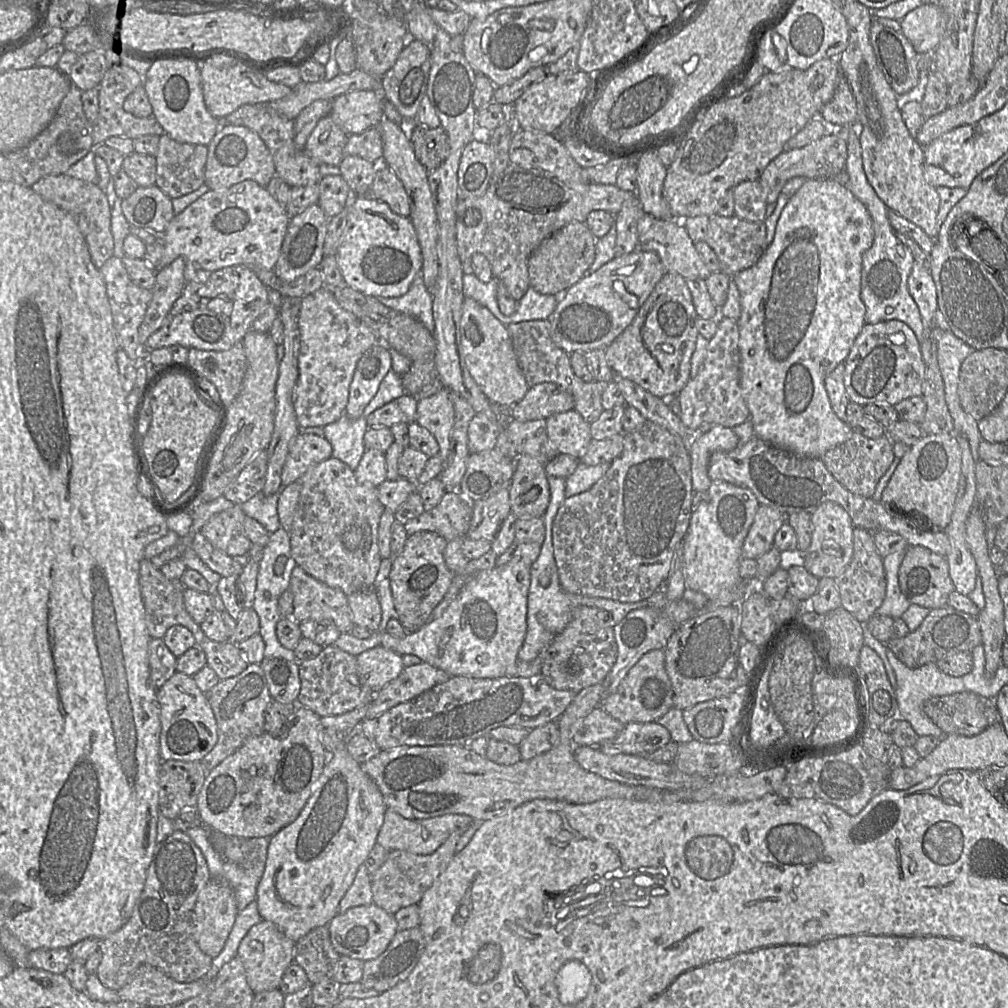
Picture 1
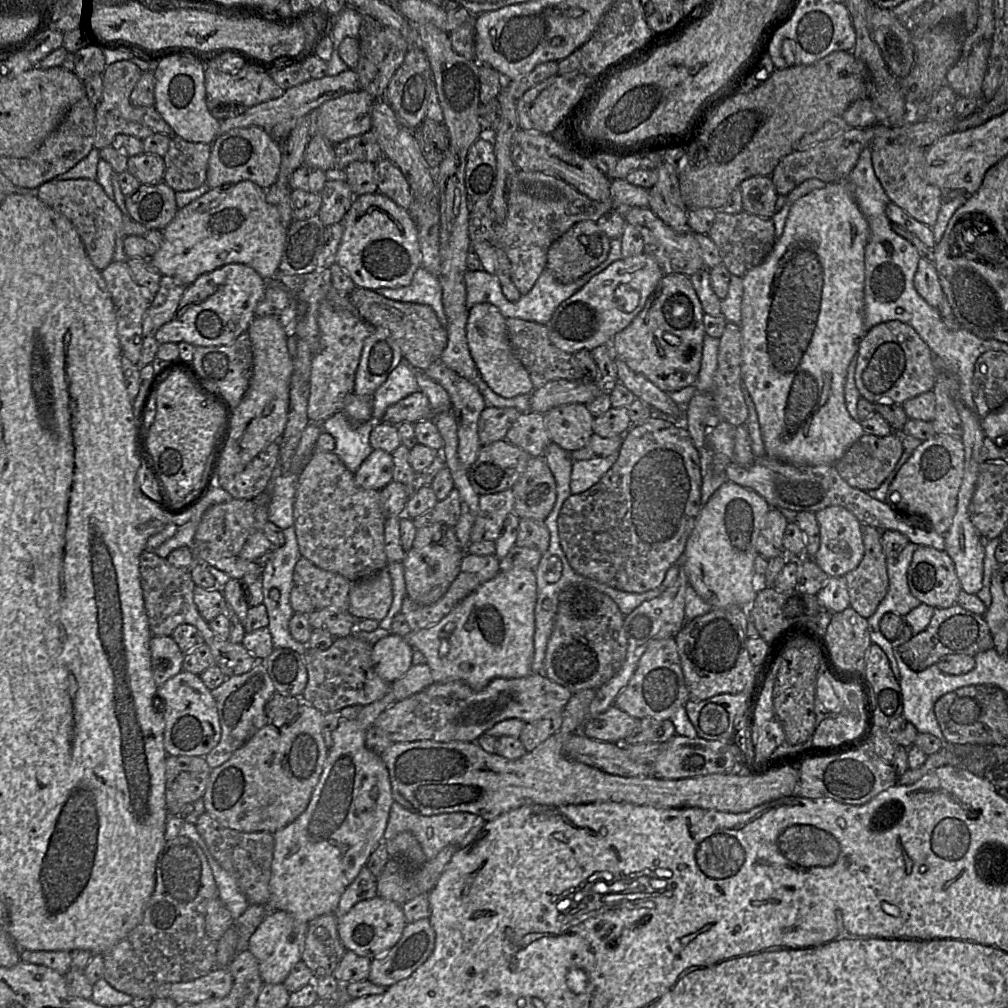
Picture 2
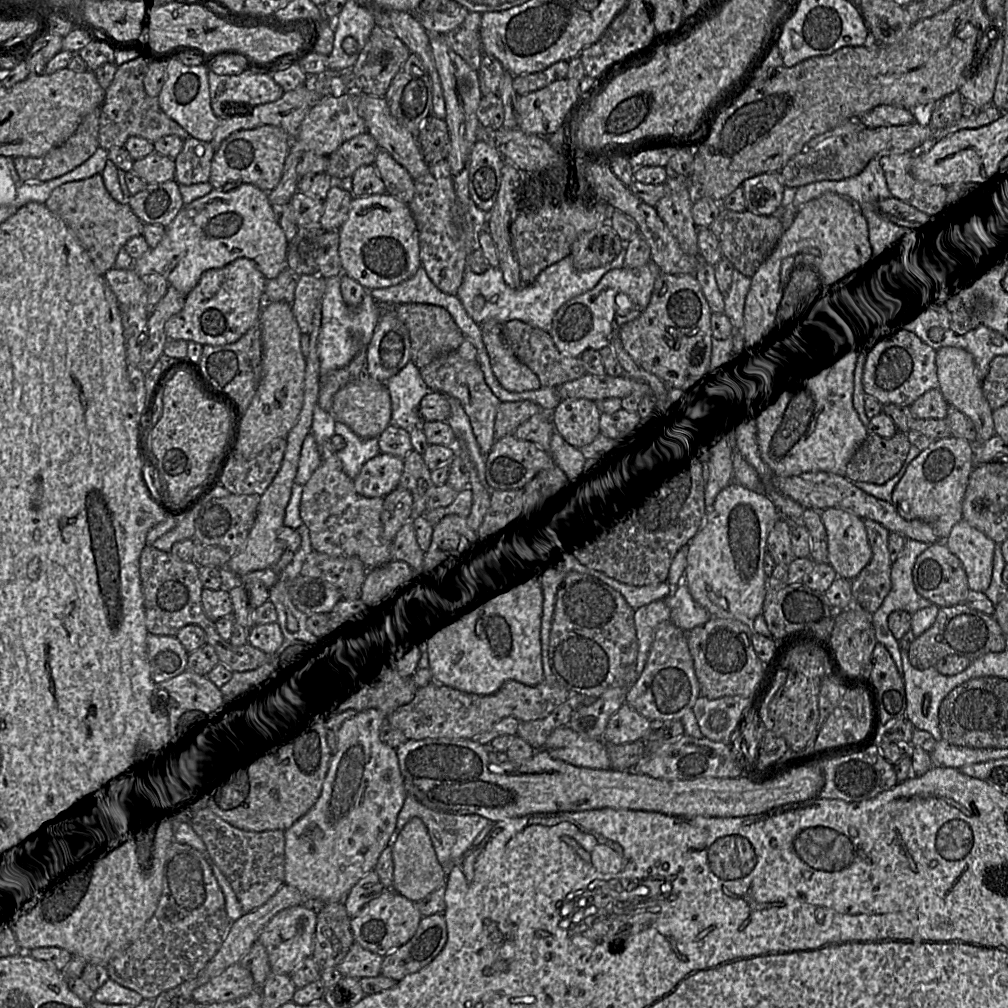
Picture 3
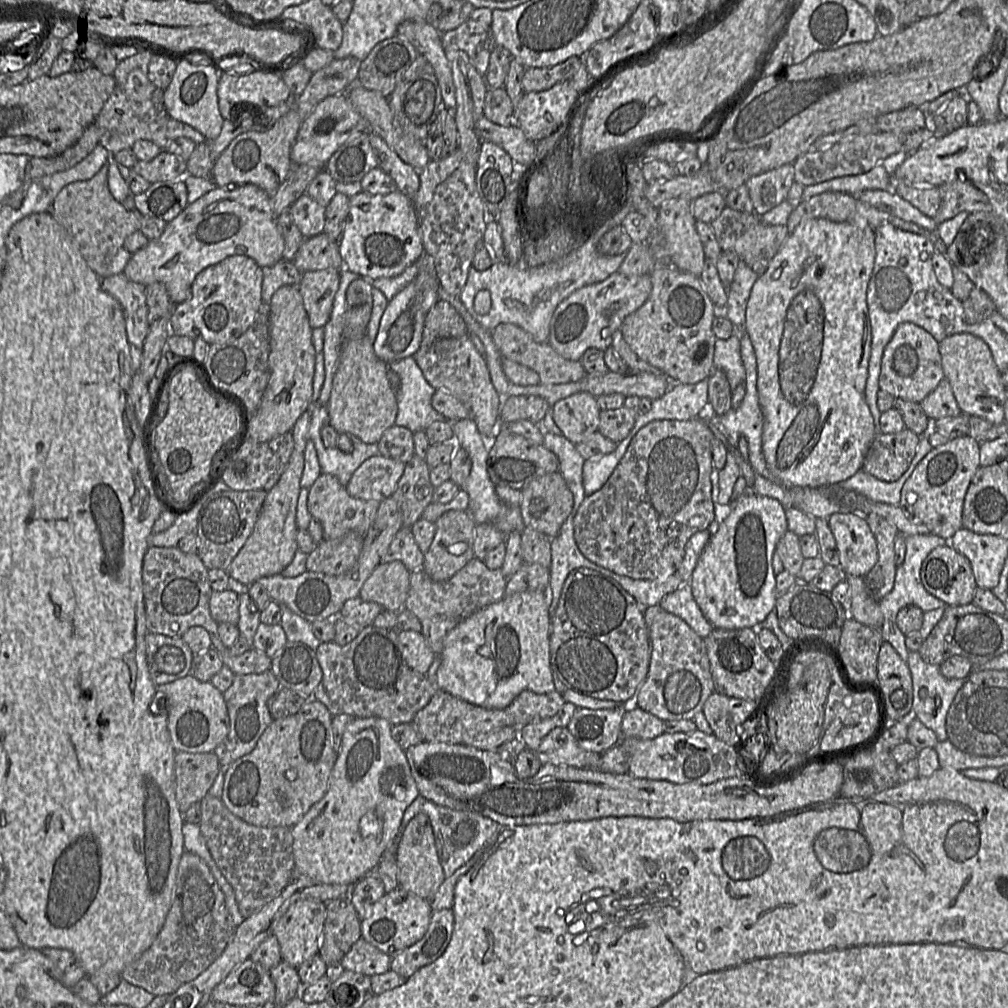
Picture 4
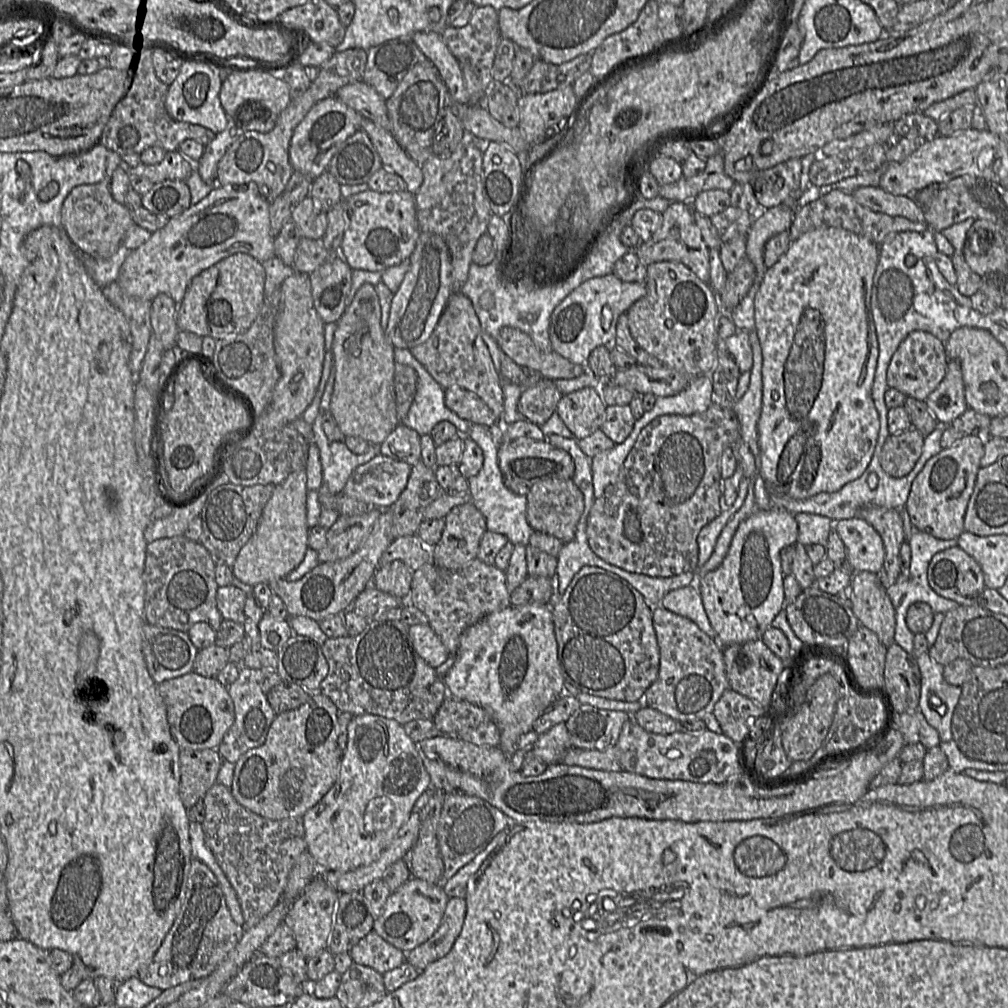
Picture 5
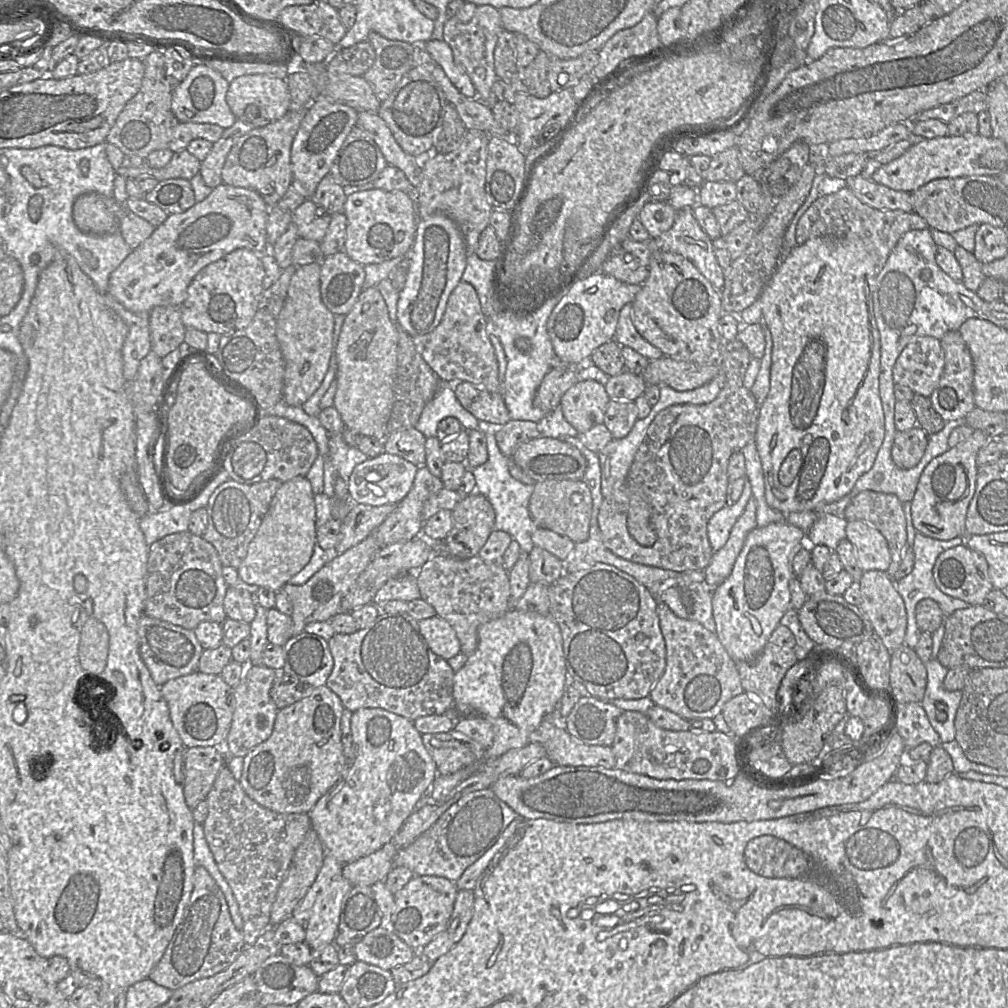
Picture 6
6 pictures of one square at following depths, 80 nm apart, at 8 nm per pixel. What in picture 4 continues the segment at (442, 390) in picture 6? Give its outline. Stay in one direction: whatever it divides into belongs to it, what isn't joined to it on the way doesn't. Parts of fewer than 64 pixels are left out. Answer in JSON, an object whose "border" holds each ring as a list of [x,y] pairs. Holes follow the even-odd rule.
{"border":[[[413,356],[389,364],[389,369],[394,371],[400,378],[400,386],[395,391],[398,406],[395,419],[396,426],[408,428],[415,433],[424,431],[435,421],[447,421],[442,414],[432,407],[431,400],[436,390],[427,382]]]}

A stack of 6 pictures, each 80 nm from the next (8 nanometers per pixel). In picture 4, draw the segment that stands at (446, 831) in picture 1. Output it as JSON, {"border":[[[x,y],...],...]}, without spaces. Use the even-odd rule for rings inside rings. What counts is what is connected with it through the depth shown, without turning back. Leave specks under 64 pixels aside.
{"border":[[[418,795],[406,808],[402,821],[401,831],[418,813],[428,816],[435,839],[438,857],[445,877],[450,877],[458,868],[468,862],[481,851],[499,832],[501,825],[494,820],[474,811],[459,811],[439,806]]]}

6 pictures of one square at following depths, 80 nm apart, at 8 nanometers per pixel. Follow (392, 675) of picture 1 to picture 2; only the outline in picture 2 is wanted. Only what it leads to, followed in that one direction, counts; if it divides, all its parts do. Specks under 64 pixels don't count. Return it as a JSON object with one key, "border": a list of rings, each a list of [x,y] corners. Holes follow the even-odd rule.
{"border":[[[390,633],[372,645],[373,669],[383,681],[391,683],[412,666],[412,654],[412,647],[402,636]]]}

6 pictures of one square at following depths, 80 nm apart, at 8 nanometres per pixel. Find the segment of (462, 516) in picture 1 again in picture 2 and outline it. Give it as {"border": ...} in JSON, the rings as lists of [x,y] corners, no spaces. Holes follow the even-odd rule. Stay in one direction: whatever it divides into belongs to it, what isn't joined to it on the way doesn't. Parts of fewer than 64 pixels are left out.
{"border":[[[453,489],[449,495],[442,501],[418,516],[413,520],[417,529],[424,528],[435,523],[443,523],[455,527],[461,515],[461,497],[456,489]]]}

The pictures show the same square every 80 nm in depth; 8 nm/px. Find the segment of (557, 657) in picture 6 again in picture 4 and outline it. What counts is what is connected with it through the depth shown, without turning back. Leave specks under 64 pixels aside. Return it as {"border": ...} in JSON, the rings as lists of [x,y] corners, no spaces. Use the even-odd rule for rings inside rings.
{"border":[[[544,591],[521,592],[512,596],[505,596],[502,600],[476,611],[455,626],[444,638],[443,650],[438,656],[440,658],[440,665],[435,678],[437,686],[440,690],[448,692],[474,705],[493,709],[506,708],[524,690],[532,691],[535,694],[546,694],[555,691],[550,655],[551,624],[552,618],[549,614],[549,607],[546,603]]]}

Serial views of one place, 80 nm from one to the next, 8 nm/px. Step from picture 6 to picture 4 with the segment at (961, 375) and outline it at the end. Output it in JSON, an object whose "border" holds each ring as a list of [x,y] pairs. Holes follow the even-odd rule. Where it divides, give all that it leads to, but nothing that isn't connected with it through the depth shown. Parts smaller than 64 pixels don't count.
{"border":[[[945,378],[920,402],[920,406],[931,421],[962,414],[951,385]]]}

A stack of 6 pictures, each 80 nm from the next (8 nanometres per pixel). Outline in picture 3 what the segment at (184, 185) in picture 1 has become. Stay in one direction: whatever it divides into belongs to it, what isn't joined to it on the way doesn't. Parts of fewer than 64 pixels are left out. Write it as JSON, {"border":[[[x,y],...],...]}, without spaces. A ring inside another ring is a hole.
{"border":[[[188,137],[181,152],[174,159],[175,178],[179,185],[209,182],[215,149],[210,142]]]}

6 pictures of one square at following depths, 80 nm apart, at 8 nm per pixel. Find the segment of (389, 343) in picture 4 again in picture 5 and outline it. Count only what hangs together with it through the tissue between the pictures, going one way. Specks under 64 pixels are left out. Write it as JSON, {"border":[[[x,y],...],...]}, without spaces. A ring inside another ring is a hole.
{"border":[[[421,231],[409,258],[410,268],[394,293],[385,328],[387,338],[398,349],[411,349],[429,338],[452,294],[450,252],[441,236]]]}

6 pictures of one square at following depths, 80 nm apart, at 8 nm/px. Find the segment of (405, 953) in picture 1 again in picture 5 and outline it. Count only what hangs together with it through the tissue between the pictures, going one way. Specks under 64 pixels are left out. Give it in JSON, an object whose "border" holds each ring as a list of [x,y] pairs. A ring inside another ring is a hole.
{"border":[[[450,898],[436,932],[424,943],[406,953],[405,962],[418,970],[444,957],[461,933],[466,915],[464,898]]]}

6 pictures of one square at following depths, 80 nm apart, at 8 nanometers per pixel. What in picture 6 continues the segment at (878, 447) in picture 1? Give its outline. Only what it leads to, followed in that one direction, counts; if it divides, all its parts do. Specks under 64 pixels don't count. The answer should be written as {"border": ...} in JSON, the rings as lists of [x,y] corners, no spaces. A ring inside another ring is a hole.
{"border":[[[918,426],[906,431],[897,431],[891,448],[894,464],[900,469],[915,467],[925,453],[928,437]]]}

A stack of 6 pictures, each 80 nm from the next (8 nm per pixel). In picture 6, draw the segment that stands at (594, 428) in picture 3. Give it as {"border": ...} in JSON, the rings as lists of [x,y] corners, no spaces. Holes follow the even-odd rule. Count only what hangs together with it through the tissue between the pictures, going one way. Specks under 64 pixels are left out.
{"border":[[[585,380],[577,381],[562,395],[558,408],[578,433],[584,433],[603,423],[609,402],[604,384]]]}

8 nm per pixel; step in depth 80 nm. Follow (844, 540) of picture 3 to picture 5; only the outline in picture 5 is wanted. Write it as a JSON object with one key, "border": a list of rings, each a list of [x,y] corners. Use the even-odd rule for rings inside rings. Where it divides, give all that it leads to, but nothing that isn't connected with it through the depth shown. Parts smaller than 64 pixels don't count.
{"border":[[[860,517],[834,522],[834,530],[845,545],[853,570],[878,573],[883,566],[885,550],[877,531]]]}

